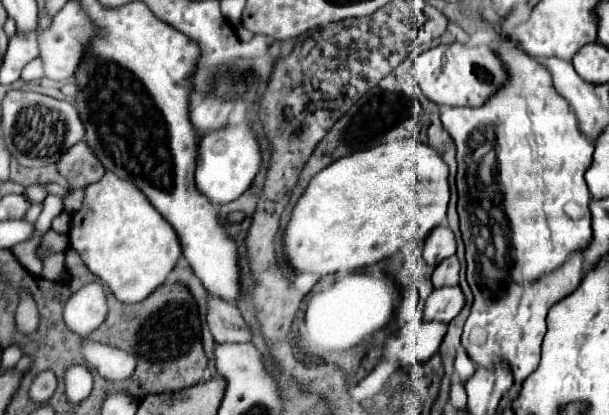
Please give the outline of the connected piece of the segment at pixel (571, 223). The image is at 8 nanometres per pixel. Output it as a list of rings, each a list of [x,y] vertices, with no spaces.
[[[499,39],[497,51],[499,51],[501,59],[505,61],[505,67],[509,69],[509,85],[505,85],[505,89],[501,89],[497,95],[493,95],[491,101],[487,101],[481,109],[445,109],[441,113],[441,121],[443,121],[443,127],[447,129],[447,133],[451,135],[451,139],[455,141],[455,147],[457,147],[457,175],[455,175],[457,193],[459,193],[457,213],[459,213],[459,229],[461,229],[463,243],[465,243],[467,283],[469,283],[471,293],[473,293],[473,305],[471,305],[471,313],[465,321],[461,343],[463,343],[465,351],[469,353],[469,357],[475,365],[495,367],[499,361],[507,361],[513,367],[515,383],[523,383],[525,377],[529,373],[533,373],[533,369],[539,363],[541,341],[543,341],[543,335],[547,331],[545,317],[547,317],[549,307],[555,305],[557,301],[561,301],[563,297],[567,297],[569,293],[573,293],[573,289],[577,289],[577,285],[581,281],[581,271],[583,271],[581,247],[585,247],[591,239],[591,213],[589,213],[591,193],[587,189],[583,173],[591,163],[593,143],[589,139],[585,139],[585,135],[581,135],[575,113],[571,111],[569,103],[555,91],[555,87],[551,83],[551,75],[543,65],[539,65],[533,57],[525,55],[515,43],[511,43],[507,39]]]

